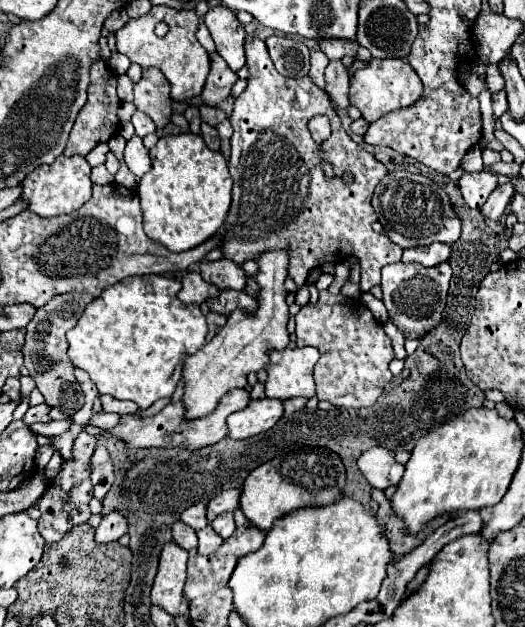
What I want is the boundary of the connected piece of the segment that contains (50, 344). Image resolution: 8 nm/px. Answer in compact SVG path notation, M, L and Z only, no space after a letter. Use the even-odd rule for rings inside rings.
M63 293L53 297L47 305L39 307L35 317L27 325L27 335L25 335L25 367L29 369L33 381L37 383L37 389L43 393L45 403L51 407L49 417L51 419L71 419L83 405L85 405L85 395L81 391L79 381L73 375L73 363L67 357L67 341L65 333L75 327L79 321L81 313L85 307L93 301L89 293Z

